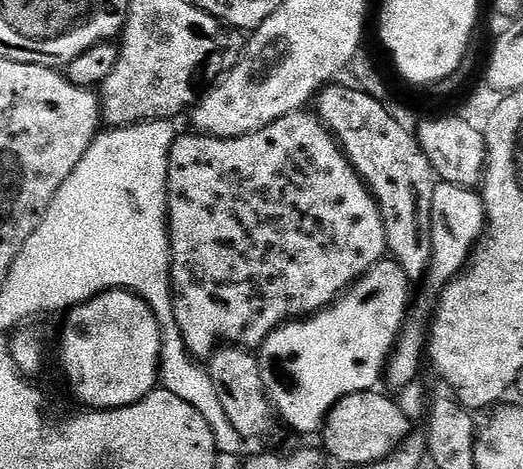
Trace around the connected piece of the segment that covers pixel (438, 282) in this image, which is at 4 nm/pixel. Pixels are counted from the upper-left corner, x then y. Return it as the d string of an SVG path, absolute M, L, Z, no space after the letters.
M435 182L432 193L432 255L430 267L426 270L425 282L431 283L435 289L441 289L457 277L470 262L470 254L478 244L478 238L486 229L486 210L482 204L482 196L477 190L469 187L458 187L454 183Z

